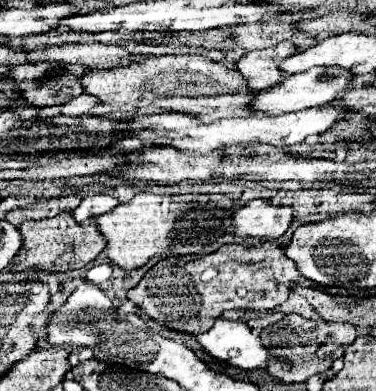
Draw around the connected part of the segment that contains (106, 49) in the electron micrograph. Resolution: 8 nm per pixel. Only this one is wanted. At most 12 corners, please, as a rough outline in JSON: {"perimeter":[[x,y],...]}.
{"perimeter":[[67,44],[33,50],[29,64],[63,62],[111,70],[133,62],[113,44]]}

